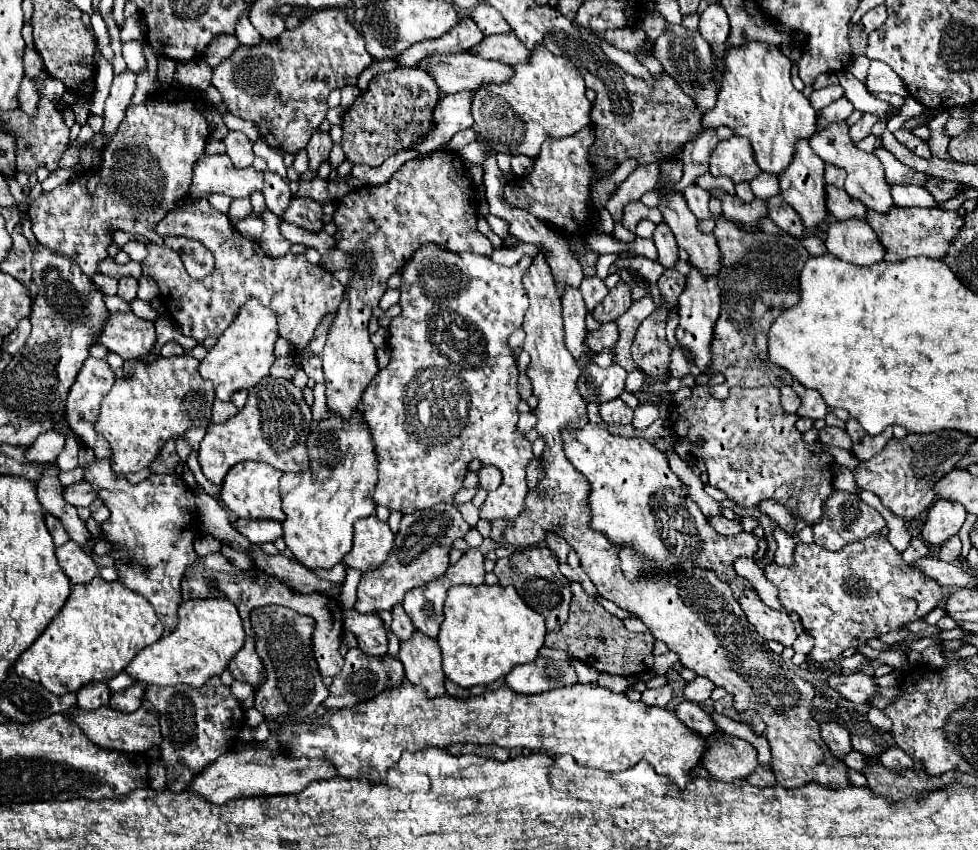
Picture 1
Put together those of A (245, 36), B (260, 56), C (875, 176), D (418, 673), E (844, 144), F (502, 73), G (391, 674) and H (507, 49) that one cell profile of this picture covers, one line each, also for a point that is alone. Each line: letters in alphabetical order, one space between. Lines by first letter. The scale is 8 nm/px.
A
B
C E
D
F
G
H

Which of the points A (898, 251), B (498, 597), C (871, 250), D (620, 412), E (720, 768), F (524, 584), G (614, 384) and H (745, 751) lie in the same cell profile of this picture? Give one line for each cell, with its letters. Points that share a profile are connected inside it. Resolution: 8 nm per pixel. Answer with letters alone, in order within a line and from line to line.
A
B
C
D
E H
F
G

